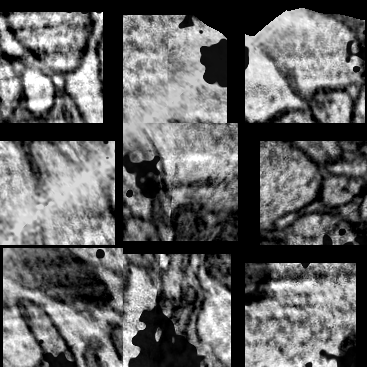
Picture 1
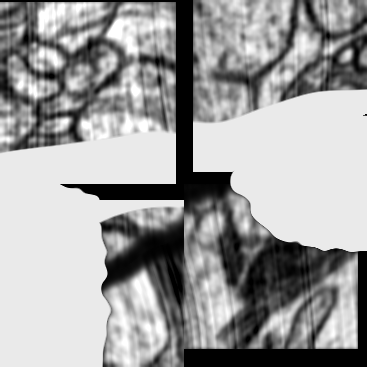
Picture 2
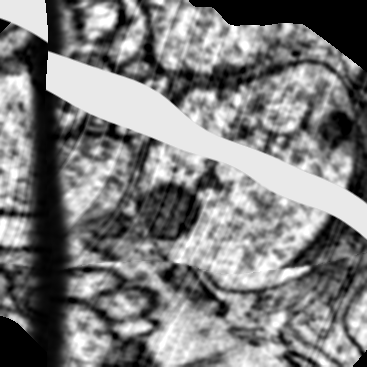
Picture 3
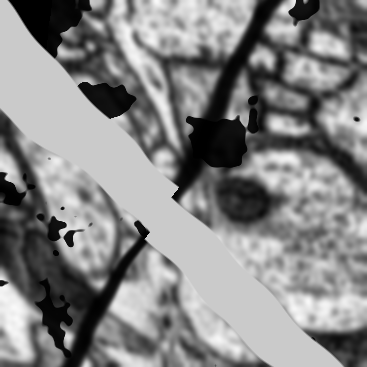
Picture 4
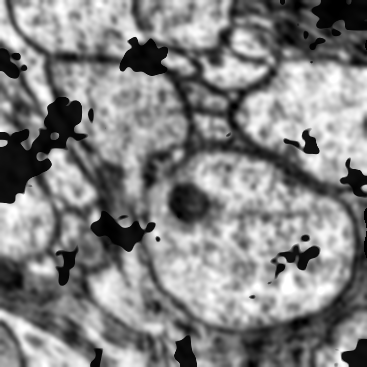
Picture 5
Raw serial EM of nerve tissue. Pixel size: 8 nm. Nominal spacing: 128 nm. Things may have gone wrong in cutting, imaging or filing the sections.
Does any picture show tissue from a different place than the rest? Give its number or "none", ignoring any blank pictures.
none

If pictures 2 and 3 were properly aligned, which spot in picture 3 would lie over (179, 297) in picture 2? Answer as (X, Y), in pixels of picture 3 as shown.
(195, 285)

